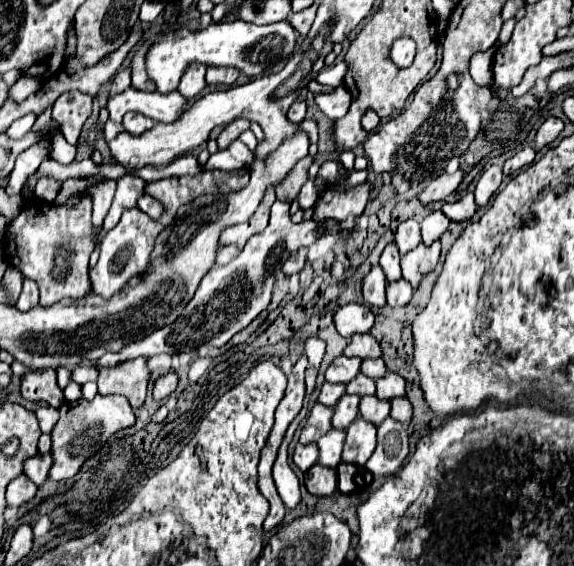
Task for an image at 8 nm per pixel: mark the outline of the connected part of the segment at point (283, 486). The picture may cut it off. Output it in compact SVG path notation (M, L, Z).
M284 438L280 448L278 448L278 456L276 456L276 462L272 466L272 478L274 478L274 484L276 484L276 490L284 502L286 508L296 508L298 502L300 502L300 482L294 474L294 470L290 468L290 462L288 462L288 444L290 444L292 438Z

